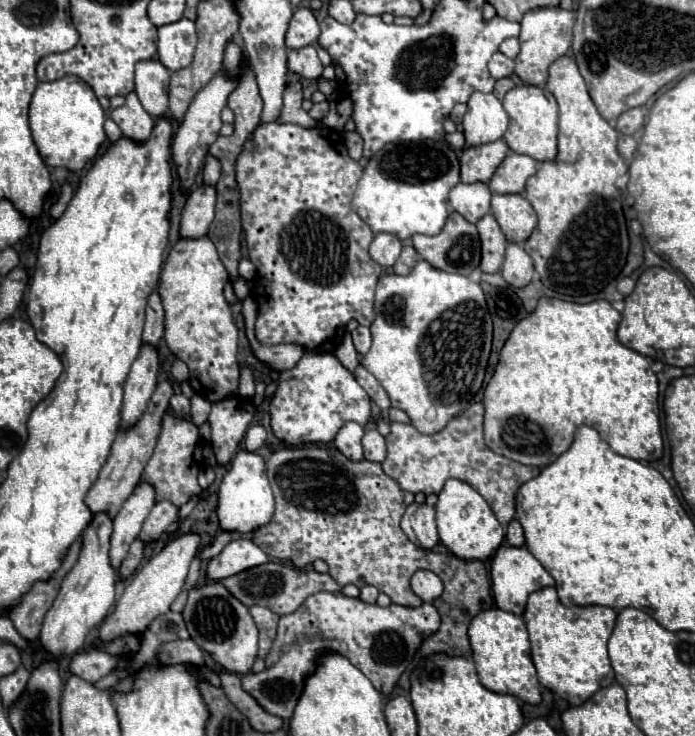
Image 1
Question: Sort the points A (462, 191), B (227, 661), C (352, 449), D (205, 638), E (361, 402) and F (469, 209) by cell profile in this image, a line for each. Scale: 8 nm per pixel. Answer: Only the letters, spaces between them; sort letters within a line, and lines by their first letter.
A F
B D
C
E

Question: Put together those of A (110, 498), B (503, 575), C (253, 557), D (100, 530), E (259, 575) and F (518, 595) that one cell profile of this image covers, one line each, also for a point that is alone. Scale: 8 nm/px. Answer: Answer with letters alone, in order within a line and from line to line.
A
B F
C
D
E

